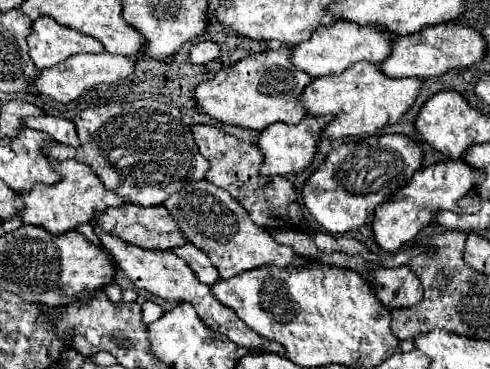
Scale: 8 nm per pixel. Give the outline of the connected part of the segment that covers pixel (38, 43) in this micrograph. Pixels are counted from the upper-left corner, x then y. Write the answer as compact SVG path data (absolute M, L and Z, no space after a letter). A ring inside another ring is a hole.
M49 16L33 20L33 34L27 38L29 54L39 70L51 68L73 54L99 54L105 52L103 44L79 30L57 24Z

